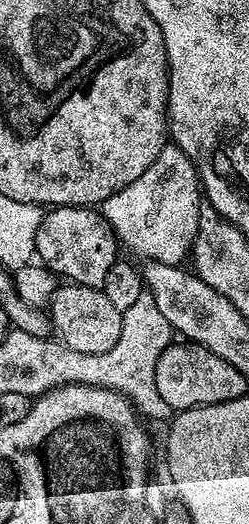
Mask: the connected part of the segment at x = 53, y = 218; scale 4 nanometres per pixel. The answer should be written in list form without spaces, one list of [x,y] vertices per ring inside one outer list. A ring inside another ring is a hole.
[[[58,205],[50,208],[39,223],[39,231],[35,235],[36,256],[40,264],[56,273],[58,278],[74,285],[86,285],[92,289],[100,289],[107,271],[119,260],[119,240],[112,226],[108,224],[104,214],[93,207],[83,205]]]

